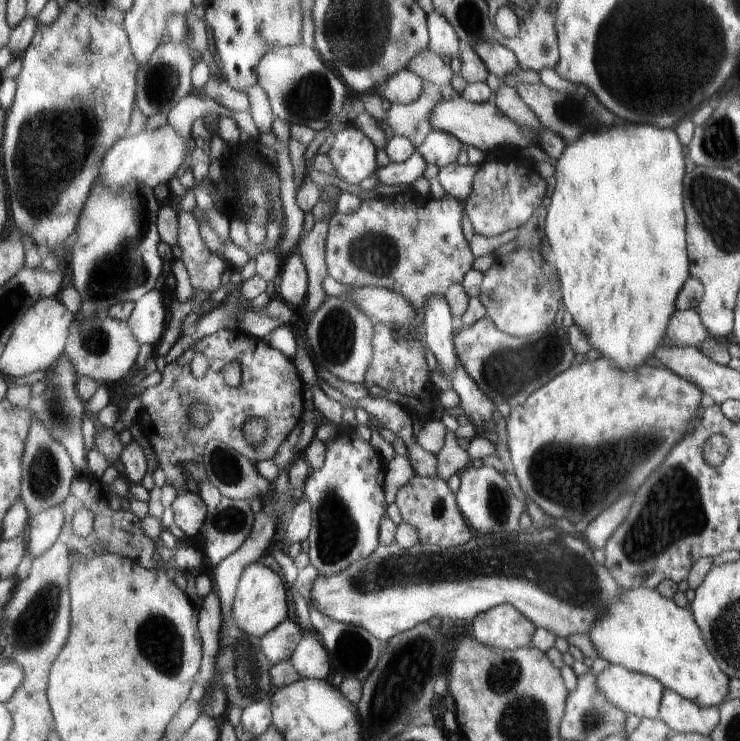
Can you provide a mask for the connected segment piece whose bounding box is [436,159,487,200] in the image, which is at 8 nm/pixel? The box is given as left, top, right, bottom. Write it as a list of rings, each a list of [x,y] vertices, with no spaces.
[[[485,159],[480,164],[475,165],[452,163],[446,167],[440,167],[436,178],[446,194],[458,200],[466,200],[472,190],[474,175],[486,163]]]

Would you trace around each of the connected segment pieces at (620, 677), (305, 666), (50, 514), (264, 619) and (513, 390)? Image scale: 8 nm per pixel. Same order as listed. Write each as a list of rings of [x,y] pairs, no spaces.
[[[612,663],[596,676],[599,691],[628,715],[659,718],[666,690],[659,680]]]
[[[303,631],[301,641],[290,658],[302,678],[323,679],[330,674],[331,662],[328,662],[329,656],[326,656],[324,647],[314,638],[314,634]]]
[[[64,505],[32,517],[29,551],[34,560],[45,555],[57,542],[65,527]]]
[[[260,563],[247,566],[242,579],[239,580],[239,590],[235,594],[235,608],[232,613],[237,625],[245,633],[261,639],[283,623],[288,616],[286,584],[282,582],[282,578],[278,578],[276,572],[260,566]]]
[[[484,316],[458,329],[453,336],[453,345],[463,370],[495,406],[506,402],[515,407],[526,403],[534,391],[568,370],[576,352],[570,345],[567,330],[566,327],[556,328],[555,324],[551,324],[534,335],[515,337]]]

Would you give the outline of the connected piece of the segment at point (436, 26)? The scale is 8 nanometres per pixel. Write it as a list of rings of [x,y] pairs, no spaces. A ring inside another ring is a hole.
[[[436,11],[428,14],[428,28],[430,29],[429,49],[437,55],[456,57],[459,54],[459,38],[454,27]]]

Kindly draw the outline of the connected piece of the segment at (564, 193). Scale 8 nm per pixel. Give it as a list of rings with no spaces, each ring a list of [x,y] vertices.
[[[628,124],[616,130],[604,132],[602,136],[582,136],[576,144],[568,144],[564,156],[556,166],[556,188],[550,198],[548,216],[545,218],[545,233],[553,250],[554,266],[560,273],[560,286],[563,288],[564,306],[572,318],[586,334],[590,346],[598,350],[608,360],[616,360],[616,368],[628,368],[628,371],[655,362],[656,351],[666,336],[666,326],[676,310],[676,298],[682,286],[691,278],[690,260],[686,252],[686,218],[682,210],[682,178],[684,176],[684,150],[682,142],[674,128],[661,129],[658,126]]]

